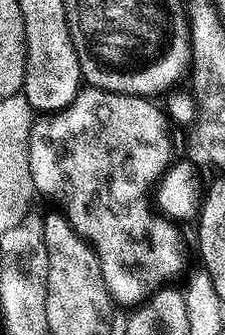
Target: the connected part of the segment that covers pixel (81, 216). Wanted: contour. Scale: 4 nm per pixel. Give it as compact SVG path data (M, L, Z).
M81 87L78 95L76 95L67 106L60 112L49 112L40 114L33 119L28 134L28 165L30 166L30 178L32 179L33 189L37 193L40 192L50 199L56 200L55 207L59 209L68 225L74 229L79 236L85 240L94 251L100 263L102 270L102 282L106 282L106 290L110 297L111 303L121 304L124 310L131 310L144 303L157 288L167 285L169 282L176 282L176 279L183 277L186 272L184 268L184 244L180 241L180 232L167 220L164 216L155 216L148 209L148 191L152 188L152 183L159 178L163 172L167 173L174 163L174 155L172 156L172 132L170 121L165 113L154 105L149 97L131 96L130 94L122 94L121 92L107 92L101 88Z

